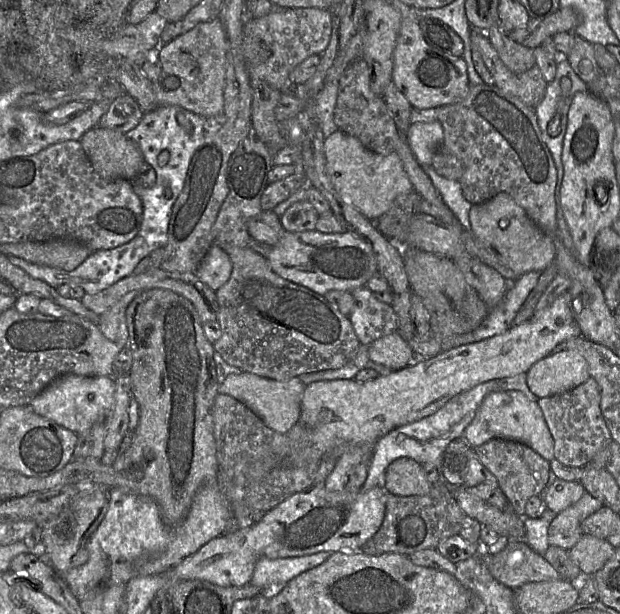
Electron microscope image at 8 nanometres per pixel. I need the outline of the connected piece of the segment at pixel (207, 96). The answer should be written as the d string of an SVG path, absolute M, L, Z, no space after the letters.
M219 17L196 25L159 47L161 72L152 82L159 106L175 105L204 117L221 115L224 108L229 40Z

